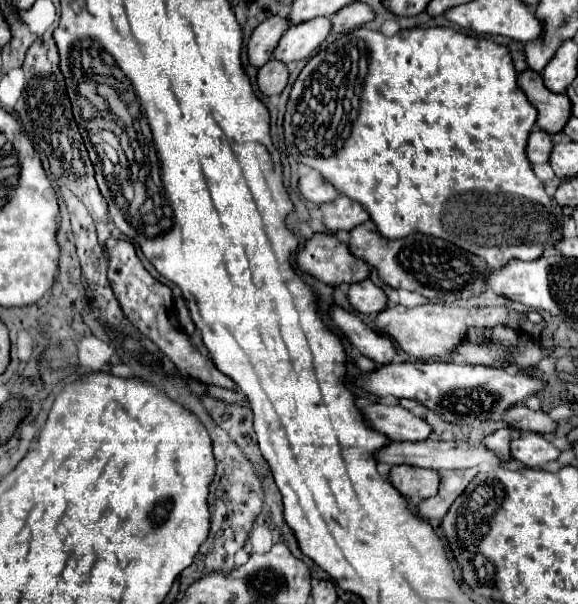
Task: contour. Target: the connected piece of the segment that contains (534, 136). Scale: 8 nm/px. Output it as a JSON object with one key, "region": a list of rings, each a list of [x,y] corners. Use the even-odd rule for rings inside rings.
{"region":[[[533,129],[529,135],[529,143],[527,143],[527,159],[531,165],[539,165],[539,163],[547,163],[549,161],[549,153],[551,153],[553,141],[549,133],[543,133],[541,129]]]}

